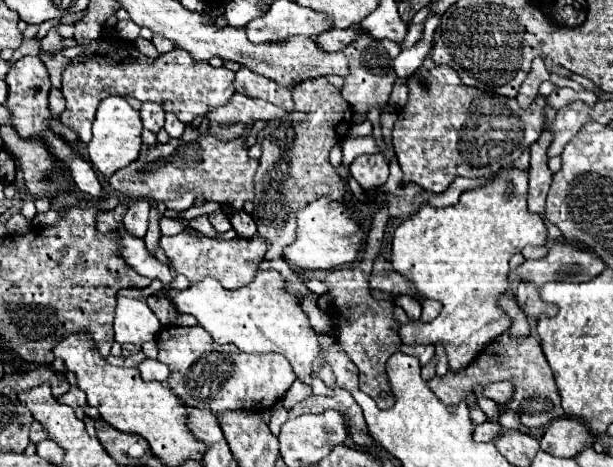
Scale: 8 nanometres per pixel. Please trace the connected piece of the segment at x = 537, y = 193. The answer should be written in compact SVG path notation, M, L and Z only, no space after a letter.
M541 134L541 138L531 144L529 166L529 210L541 218L545 218L545 198L553 176L547 168L547 144L551 144L551 134Z

